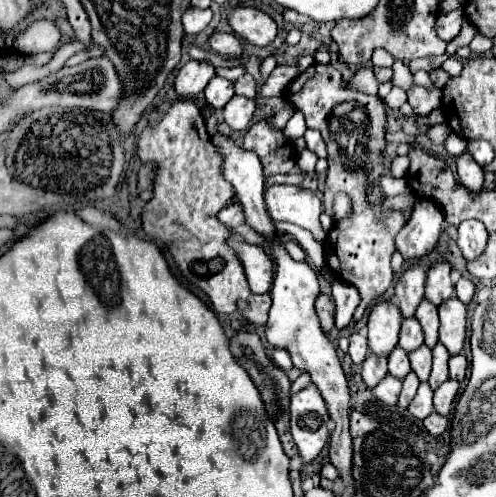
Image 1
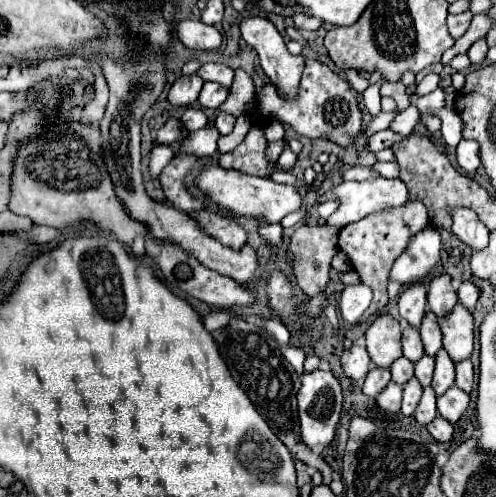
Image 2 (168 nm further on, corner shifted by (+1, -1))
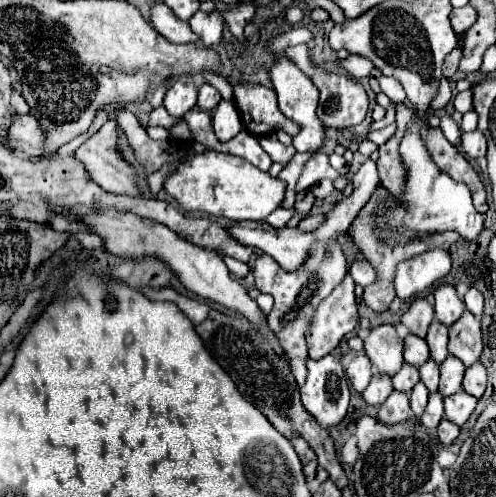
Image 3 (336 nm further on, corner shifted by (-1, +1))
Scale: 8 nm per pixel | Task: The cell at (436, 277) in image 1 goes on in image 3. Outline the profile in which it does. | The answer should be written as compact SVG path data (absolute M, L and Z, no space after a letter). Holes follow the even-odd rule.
M447 283L439 285L433 295L435 295L435 319L439 319L447 327L453 325L465 309L465 303L459 299L455 287Z

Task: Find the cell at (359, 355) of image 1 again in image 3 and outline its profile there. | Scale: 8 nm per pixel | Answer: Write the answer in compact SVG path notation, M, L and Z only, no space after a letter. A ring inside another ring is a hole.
M365 353L351 355L345 371L347 371L347 377L349 377L353 389L359 393L363 393L363 389L369 385L371 377L373 377L373 365Z

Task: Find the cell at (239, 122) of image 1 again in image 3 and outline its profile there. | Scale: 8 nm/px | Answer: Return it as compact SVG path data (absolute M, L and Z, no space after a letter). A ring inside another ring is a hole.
M221 101L213 111L213 131L219 141L229 141L243 131L243 121L233 101Z

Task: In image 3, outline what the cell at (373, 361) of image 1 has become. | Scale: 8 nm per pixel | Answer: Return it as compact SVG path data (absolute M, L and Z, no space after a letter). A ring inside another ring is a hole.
M375 373L371 377L371 383L367 385L367 389L361 393L363 399L369 403L369 405L381 405L393 391L393 383L391 383L391 377L385 375L385 373Z

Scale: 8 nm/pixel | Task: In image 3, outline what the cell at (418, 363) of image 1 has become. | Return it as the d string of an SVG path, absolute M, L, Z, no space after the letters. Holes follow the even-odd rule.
M427 359L427 361L419 367L419 373L421 373L421 381L423 381L425 387L429 389L429 393L437 391L437 383L439 383L439 365L437 365L433 359Z

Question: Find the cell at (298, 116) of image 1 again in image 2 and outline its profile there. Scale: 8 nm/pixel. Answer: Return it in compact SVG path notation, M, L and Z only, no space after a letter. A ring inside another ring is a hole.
M285 147L283 155L277 159L277 169L281 169L281 171L289 171L289 169L295 165L295 161L297 161L297 155L295 155L289 147Z

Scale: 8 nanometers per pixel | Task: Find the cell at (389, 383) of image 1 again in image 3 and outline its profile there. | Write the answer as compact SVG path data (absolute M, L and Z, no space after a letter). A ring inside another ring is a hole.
M393 391L383 405L379 405L379 421L383 423L401 423L409 419L409 395L403 391Z

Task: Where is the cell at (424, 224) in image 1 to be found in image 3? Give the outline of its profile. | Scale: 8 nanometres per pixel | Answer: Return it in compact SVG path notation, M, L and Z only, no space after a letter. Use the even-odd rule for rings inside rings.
M443 247L407 259L395 269L395 291L401 299L413 299L451 271L449 251Z

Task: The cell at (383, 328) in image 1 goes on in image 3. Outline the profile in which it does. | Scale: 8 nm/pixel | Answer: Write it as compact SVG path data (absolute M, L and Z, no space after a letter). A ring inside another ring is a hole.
M393 325L373 327L365 337L365 353L379 373L395 375L403 365L403 341Z

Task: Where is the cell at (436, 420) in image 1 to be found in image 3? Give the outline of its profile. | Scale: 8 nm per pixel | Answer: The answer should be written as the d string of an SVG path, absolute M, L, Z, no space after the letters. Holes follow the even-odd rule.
M443 419L443 421L439 423L439 427L437 427L437 435L439 435L439 441L441 441L443 445L451 445L451 443L459 437L459 427L453 425L451 421Z

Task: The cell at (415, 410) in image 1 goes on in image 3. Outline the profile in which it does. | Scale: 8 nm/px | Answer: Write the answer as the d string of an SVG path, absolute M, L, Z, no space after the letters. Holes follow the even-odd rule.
M439 393L429 395L429 403L421 415L421 423L429 429L435 429L443 419L443 397Z

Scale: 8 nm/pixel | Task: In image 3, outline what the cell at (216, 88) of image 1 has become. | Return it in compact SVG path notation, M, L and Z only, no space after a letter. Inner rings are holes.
M203 83L199 87L199 101L197 101L197 107L203 109L203 111L213 111L217 107L217 103L221 101L221 93L209 85L209 83Z

